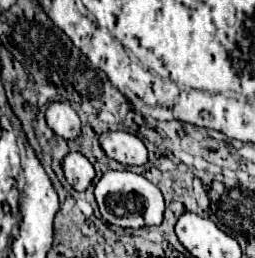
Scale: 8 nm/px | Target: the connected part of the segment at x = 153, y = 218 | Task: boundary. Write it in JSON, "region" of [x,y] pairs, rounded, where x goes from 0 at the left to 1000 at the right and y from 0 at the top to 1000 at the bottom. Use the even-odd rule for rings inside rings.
{"region":[[[420,663],[373,725],[373,771],[388,795],[396,841],[435,872],[545,888],[576,872],[631,872],[639,857],[647,787],[624,725],[608,725],[561,678],[537,678],[522,663]]]}

